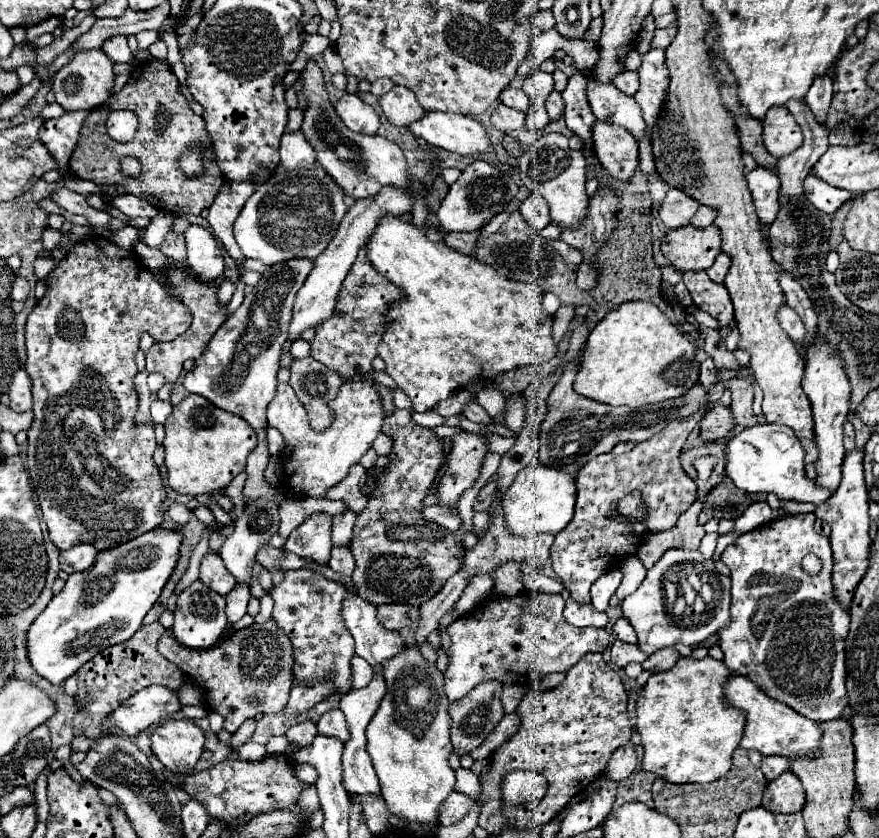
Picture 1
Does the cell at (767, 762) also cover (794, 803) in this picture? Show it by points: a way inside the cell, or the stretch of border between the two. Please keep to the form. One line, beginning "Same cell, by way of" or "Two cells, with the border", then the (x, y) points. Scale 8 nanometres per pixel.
Two cells, with the border (769, 782), (773, 781), (774, 779), (777, 779), (782, 773), (785, 773), (789, 770)

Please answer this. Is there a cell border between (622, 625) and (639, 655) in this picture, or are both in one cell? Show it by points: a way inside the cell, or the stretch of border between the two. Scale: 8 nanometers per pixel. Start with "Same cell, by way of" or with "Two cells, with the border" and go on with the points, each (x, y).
Two cells, with the border (612, 640), (620, 640), (624, 643), (637, 644)

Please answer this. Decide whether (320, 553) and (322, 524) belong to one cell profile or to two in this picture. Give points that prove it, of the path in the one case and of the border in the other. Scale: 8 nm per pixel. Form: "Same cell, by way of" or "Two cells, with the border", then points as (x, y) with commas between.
Same cell, by way of (320, 539)

